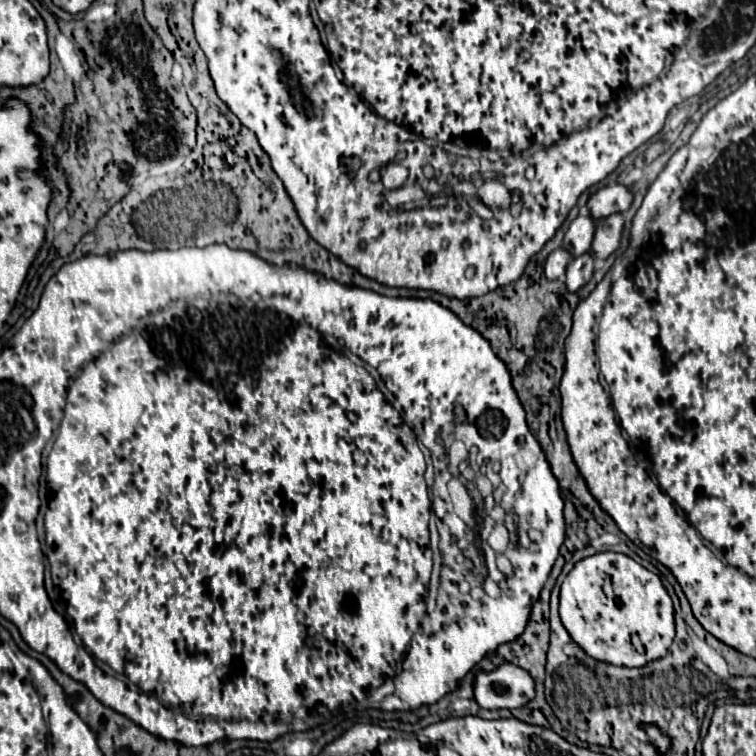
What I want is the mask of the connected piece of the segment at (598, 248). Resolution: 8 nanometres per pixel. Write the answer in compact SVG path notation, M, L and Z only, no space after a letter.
M620 213L596 221L596 231L594 231L590 253L596 259L606 259L608 255L612 255L620 245L622 227L624 227L624 219Z

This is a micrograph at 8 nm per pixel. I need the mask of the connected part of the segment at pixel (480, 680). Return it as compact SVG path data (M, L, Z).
M504 663L492 671L478 671L474 677L474 699L482 709L516 709L532 697L532 677L512 663Z

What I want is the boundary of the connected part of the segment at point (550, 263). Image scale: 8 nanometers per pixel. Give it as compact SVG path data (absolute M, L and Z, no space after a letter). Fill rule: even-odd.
M556 249L554 253L550 253L548 259L546 259L546 267L544 267L546 277L550 281L560 279L564 275L564 271L566 271L568 261L570 261L570 255L566 255L566 251L562 251L562 249Z

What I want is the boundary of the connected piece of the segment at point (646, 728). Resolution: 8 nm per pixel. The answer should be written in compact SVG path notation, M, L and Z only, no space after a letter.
M644 723L644 725L640 725L640 729L646 733L646 737L650 739L650 743L658 749L658 753L662 753L662 755L666 755L668 751L670 751L670 737L666 735L666 733L662 733L656 725L650 725L650 723Z

